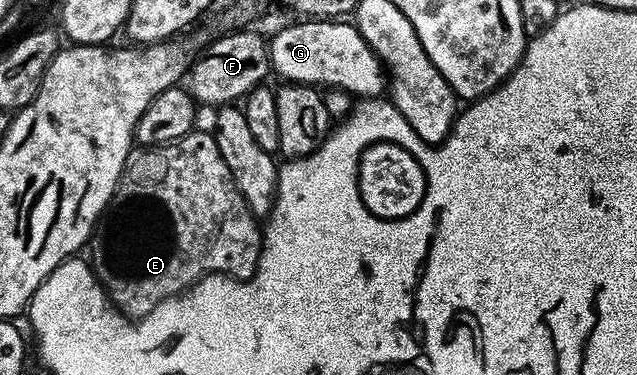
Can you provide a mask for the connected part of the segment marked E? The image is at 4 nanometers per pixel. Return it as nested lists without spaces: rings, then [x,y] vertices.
[[[193,129],[187,135],[183,135],[180,139],[173,139],[170,143],[140,145],[129,151],[120,174],[120,180],[116,186],[114,205],[110,205],[105,209],[103,215],[100,216],[99,223],[96,224],[95,231],[92,233],[90,266],[96,272],[96,277],[105,291],[108,292],[109,299],[129,317],[149,315],[154,309],[154,305],[158,305],[171,295],[179,295],[181,291],[191,287],[192,284],[197,283],[206,275],[231,275],[233,279],[249,279],[256,271],[262,246],[261,224],[252,214],[248,203],[236,187],[236,183],[231,177],[230,169],[227,168],[226,161],[223,160],[222,153],[219,152],[215,134],[208,132],[207,135],[206,132],[200,130]]]

